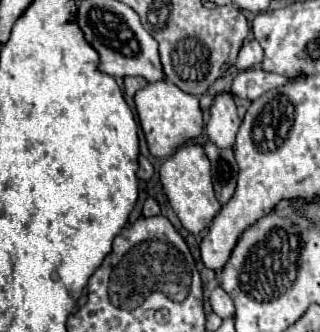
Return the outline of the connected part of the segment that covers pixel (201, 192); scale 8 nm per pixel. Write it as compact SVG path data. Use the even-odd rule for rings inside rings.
M187 144L177 148L177 152L161 164L159 176L161 176L163 192L167 194L169 204L175 210L177 218L181 220L183 228L189 230L191 234L199 234L201 230L205 230L221 206L219 206L219 200L215 198L211 172L209 172L209 160L203 148L197 144Z

